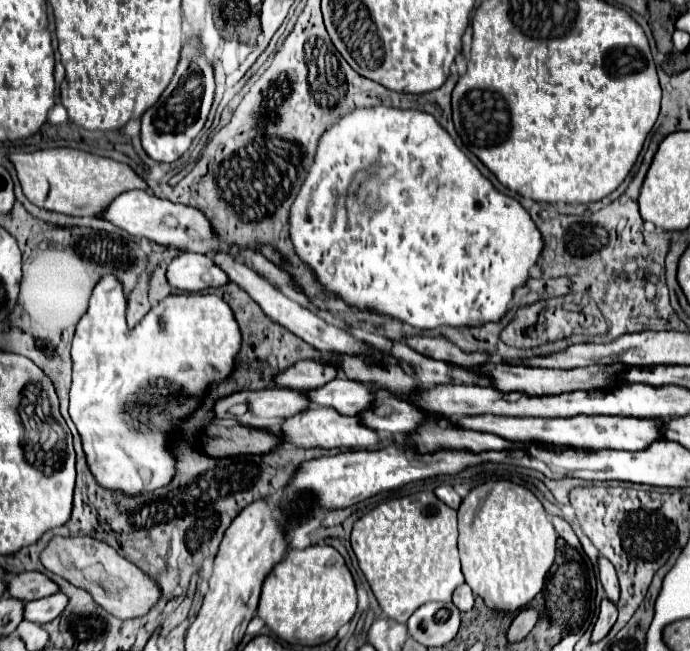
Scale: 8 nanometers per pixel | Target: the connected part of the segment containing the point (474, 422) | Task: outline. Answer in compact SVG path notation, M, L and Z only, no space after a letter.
M474 415L450 419L460 429L494 433L510 441L550 441L556 445L590 445L594 449L624 449L642 451L654 441L662 441L662 419L636 419L636 417L604 417L604 415L574 415L574 417L498 417L498 415Z

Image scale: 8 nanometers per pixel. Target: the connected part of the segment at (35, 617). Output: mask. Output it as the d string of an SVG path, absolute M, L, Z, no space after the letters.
M54 593L50 597L44 597L44 599L34 599L30 603L26 603L26 609L24 609L24 619L26 621L32 621L32 623L48 623L52 619L56 619L64 607L66 607L68 599L66 595L62 593Z

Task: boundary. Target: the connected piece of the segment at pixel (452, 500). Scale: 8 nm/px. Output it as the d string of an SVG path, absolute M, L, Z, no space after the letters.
M440 485L440 487L436 487L434 489L434 493L436 493L436 497L440 499L440 501L444 501L448 507L452 507L452 509L458 509L458 505L460 505L460 501L462 501L462 497L450 487L450 485Z

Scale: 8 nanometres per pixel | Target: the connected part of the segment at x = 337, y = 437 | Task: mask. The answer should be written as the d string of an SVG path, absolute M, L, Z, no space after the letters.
M308 407L284 421L282 431L280 431L280 441L290 443L294 447L302 447L302 449L314 449L314 447L320 447L320 449L362 447L362 449L366 449L366 447L374 447L378 443L378 435L372 429L360 425L358 417L344 417L338 411L326 409L326 407Z

